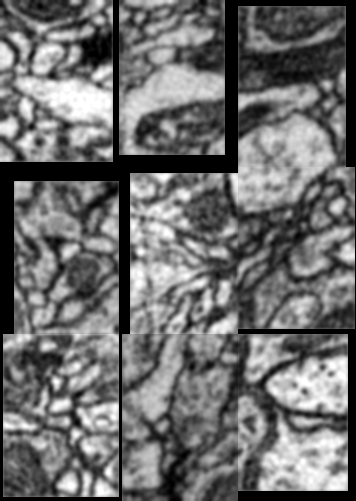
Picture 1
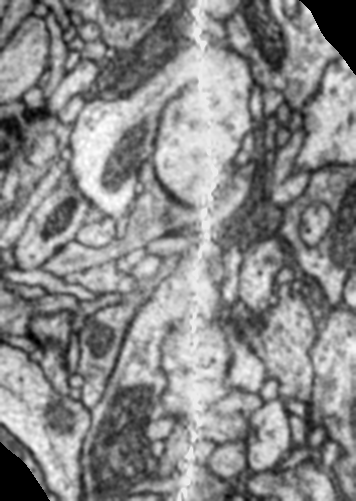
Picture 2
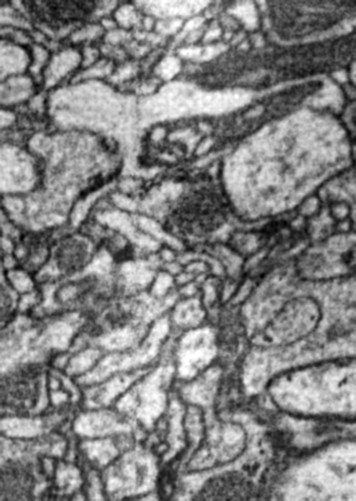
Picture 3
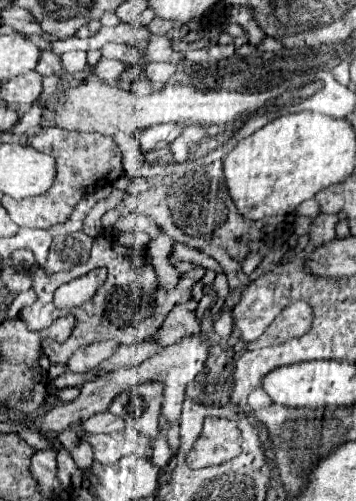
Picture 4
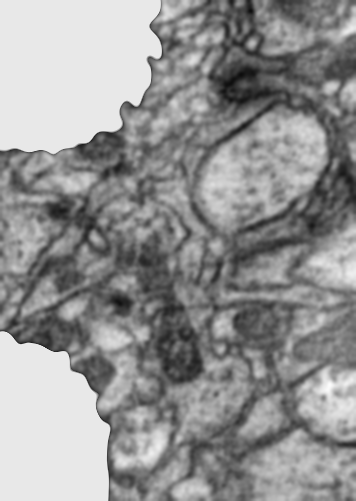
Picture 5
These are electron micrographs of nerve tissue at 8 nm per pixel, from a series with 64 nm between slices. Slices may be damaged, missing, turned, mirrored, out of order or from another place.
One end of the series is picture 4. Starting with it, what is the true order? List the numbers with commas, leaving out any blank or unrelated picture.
4, 3, 1, 2, 5

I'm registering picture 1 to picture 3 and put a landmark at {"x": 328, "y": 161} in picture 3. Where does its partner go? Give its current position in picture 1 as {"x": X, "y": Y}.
{"x": 318, "y": 166}

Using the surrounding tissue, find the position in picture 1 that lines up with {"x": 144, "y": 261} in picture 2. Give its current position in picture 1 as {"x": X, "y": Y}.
{"x": 161, "y": 237}

